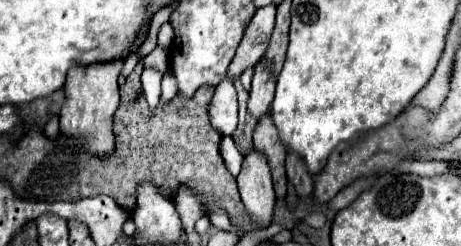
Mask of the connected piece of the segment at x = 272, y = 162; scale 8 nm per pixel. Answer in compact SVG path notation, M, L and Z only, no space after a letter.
M264 117L264 121L258 121L254 129L254 149L266 157L272 171L276 197L282 201L286 197L286 173L284 173L286 149L280 145L276 127L272 125L270 117Z

